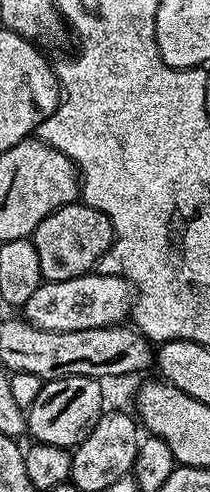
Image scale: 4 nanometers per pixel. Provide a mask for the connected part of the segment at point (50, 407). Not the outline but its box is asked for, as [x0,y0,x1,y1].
[25,375,103,449]

